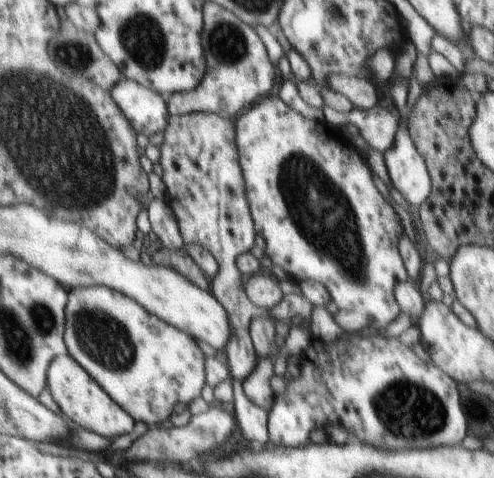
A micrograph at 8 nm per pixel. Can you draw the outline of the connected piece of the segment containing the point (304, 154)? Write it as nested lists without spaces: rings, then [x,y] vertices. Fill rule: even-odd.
[[[270,95],[270,98],[263,98],[262,102],[259,102],[256,106],[250,107],[250,110],[246,111],[246,114],[240,115],[236,120],[237,122],[237,147],[239,152],[239,163],[243,170],[245,178],[245,185],[247,190],[247,199],[249,202],[249,209],[253,216],[253,221],[258,230],[258,234],[264,238],[266,242],[265,254],[271,258],[273,264],[281,266],[284,270],[289,271],[289,274],[295,280],[295,282],[309,281],[310,279],[316,279],[320,281],[330,292],[332,301],[337,304],[337,308],[341,307],[342,310],[355,310],[361,315],[369,315],[373,322],[378,322],[378,326],[394,326],[394,322],[398,322],[398,318],[402,318],[401,303],[397,301],[396,290],[397,283],[408,282],[411,280],[409,271],[406,268],[405,257],[400,251],[400,232],[402,232],[402,223],[398,214],[394,211],[392,204],[386,201],[386,190],[382,190],[382,186],[378,186],[378,170],[374,170],[374,166],[370,165],[370,158],[364,154],[362,146],[358,146],[358,142],[354,142],[354,138],[350,138],[350,134],[346,134],[346,129],[339,128],[334,124],[329,124],[326,121],[314,121],[306,118],[306,114],[298,113],[298,110],[294,110],[294,106],[286,105],[279,96]]]

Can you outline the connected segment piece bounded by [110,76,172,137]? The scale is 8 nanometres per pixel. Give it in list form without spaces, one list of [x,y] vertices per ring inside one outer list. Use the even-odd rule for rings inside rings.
[[[123,76],[110,91],[137,134],[148,137],[168,129],[172,115],[167,102],[154,88]]]

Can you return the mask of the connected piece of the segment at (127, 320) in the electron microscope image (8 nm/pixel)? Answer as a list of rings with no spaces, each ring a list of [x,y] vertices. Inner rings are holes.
[[[105,286],[77,287],[70,289],[70,310],[66,310],[66,334],[64,342],[68,354],[81,363],[84,370],[90,370],[138,422],[149,428],[154,424],[166,425],[168,416],[176,402],[189,404],[192,398],[200,396],[204,386],[204,354],[198,344],[185,331],[158,318],[147,311],[133,298]]]

